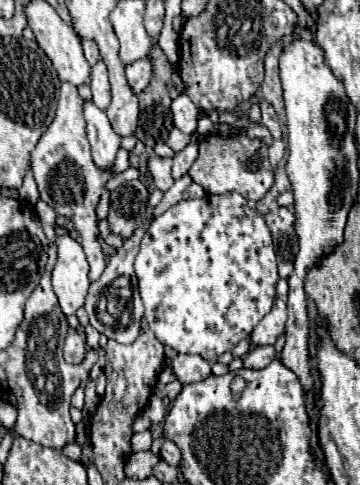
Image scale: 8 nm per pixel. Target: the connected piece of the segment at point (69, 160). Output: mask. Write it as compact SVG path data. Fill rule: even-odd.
M64 82L60 86L58 96L58 108L56 118L44 132L44 136L38 140L36 148L32 150L32 170L36 176L40 200L44 200L58 216L66 216L72 220L74 230L78 232L80 244L88 256L90 262L90 280L98 280L100 274L106 268L106 254L102 252L100 232L98 232L98 220L96 220L96 206L104 192L104 184L116 176L114 166L110 170L96 168L90 144L86 138L86 120L82 116L82 98L76 90L76 86Z

